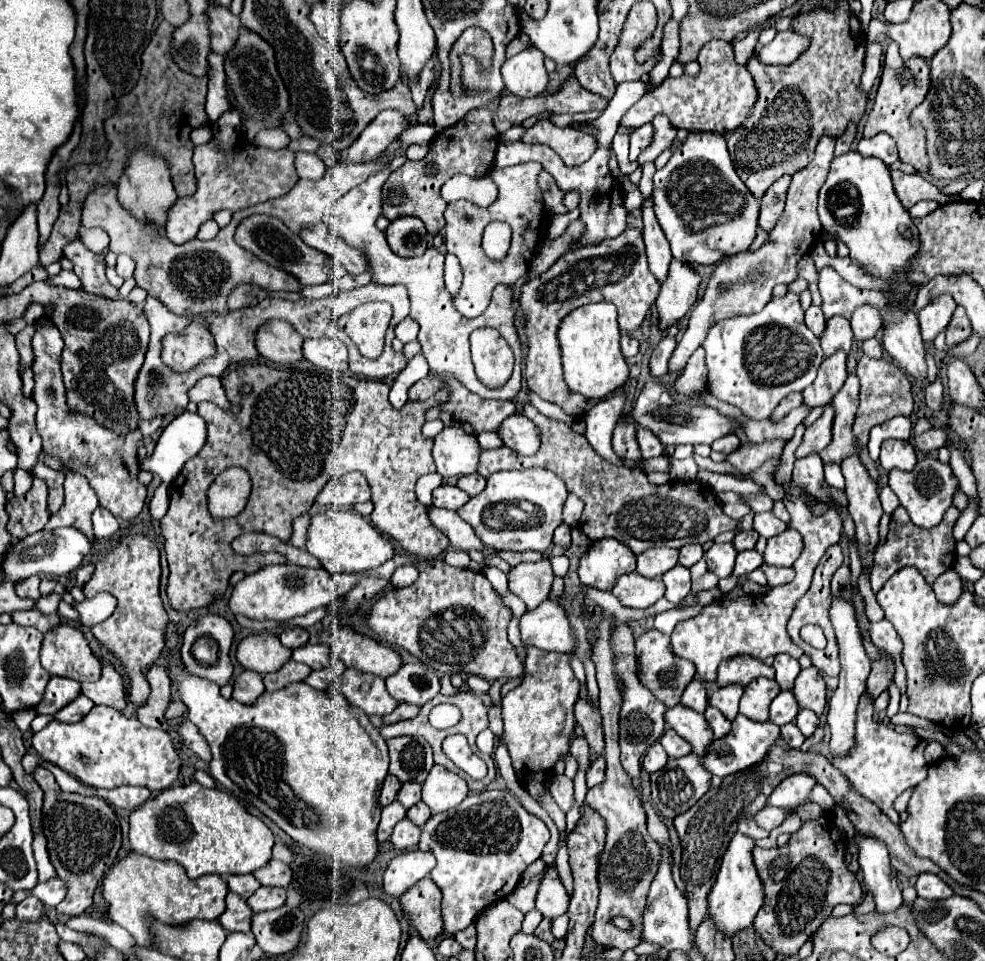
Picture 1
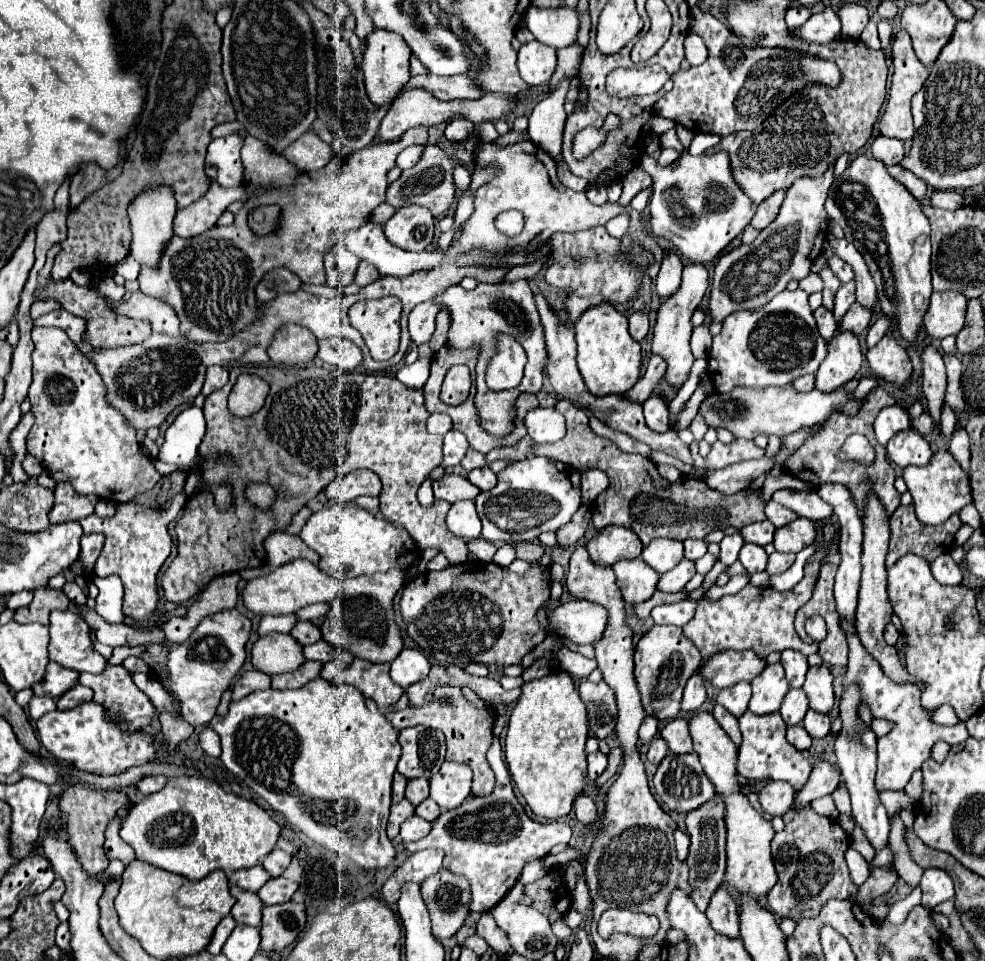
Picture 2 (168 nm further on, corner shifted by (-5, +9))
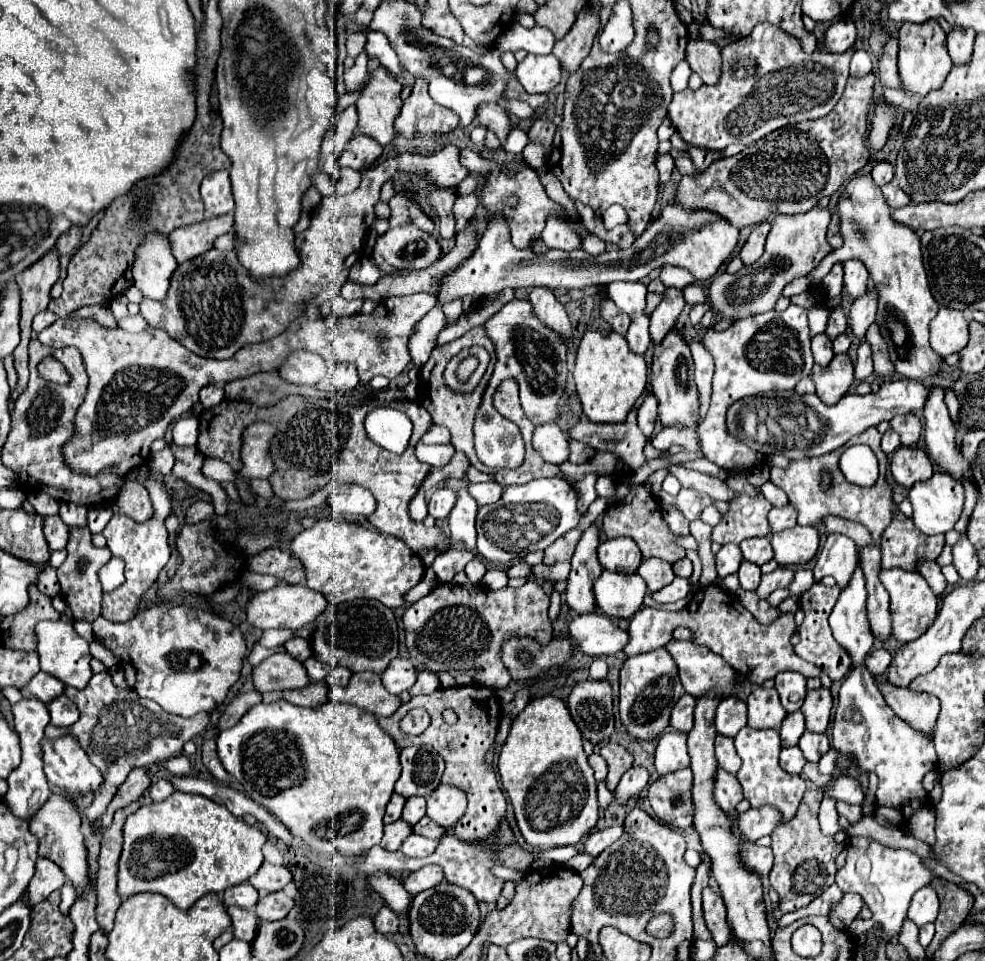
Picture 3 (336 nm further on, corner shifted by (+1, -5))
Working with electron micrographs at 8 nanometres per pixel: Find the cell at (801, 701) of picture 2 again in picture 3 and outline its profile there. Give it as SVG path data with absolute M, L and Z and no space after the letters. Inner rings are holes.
M799 710L787 714L781 724L781 746L795 746L803 732L805 732L803 714Z

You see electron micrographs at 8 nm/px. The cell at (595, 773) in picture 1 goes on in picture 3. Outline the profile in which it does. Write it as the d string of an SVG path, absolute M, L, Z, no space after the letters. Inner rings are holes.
M605 744L601 746L601 756L605 758L607 762L607 768L609 768L609 774L607 774L607 788L613 792L615 786L619 784L619 778L623 776L623 772L627 772L631 768L631 754L623 748L623 746L617 746L617 744Z

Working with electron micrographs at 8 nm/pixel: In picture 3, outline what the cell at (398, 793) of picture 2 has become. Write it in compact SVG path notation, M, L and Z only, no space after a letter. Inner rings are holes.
M393 794L389 804L387 804L387 812L385 812L385 824L391 824L395 820L401 818L401 810L403 810L403 804L405 804L405 798L401 794Z

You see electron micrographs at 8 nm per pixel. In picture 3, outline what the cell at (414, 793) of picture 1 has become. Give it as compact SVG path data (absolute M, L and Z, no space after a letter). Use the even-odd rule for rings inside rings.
M411 796L411 798L407 798L401 818L403 818L407 824L413 826L413 824L417 824L423 816L425 816L425 798L423 798L423 796Z

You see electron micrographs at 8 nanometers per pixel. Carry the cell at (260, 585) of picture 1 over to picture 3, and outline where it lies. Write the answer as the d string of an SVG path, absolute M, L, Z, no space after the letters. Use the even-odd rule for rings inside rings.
M279 582L275 588L267 592L255 594L249 604L247 604L247 622L255 628L269 630L269 628L289 628L289 630L299 630L305 624L313 622L327 606L327 600L323 594L309 590L307 586L291 586Z

